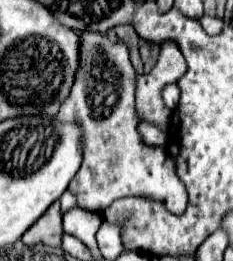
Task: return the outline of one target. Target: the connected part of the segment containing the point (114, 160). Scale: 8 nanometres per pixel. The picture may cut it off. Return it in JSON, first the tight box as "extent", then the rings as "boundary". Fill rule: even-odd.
{"extent":[60,31,188,215],"boundary":[[[82,31],[78,71],[70,95],[60,105],[60,119],[82,127],[84,161],[70,183],[78,205],[86,211],[104,211],[116,199],[128,195],[150,197],[166,205],[174,215],[182,215],[188,205],[188,193],[176,175],[174,161],[162,147],[152,147],[142,141],[136,131],[140,119],[136,113],[136,71],[128,57],[126,43],[110,41],[102,33]]]}

